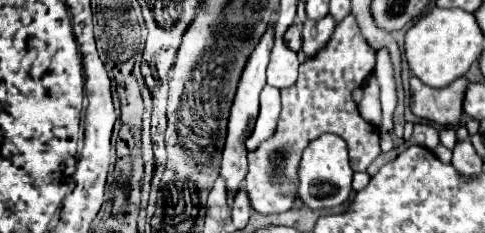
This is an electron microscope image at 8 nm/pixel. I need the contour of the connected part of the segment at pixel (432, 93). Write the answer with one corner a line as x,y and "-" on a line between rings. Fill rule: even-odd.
411,76
411,110
415,116
441,126
459,126
463,114
463,98
469,80
455,80
449,88
425,86
419,78

